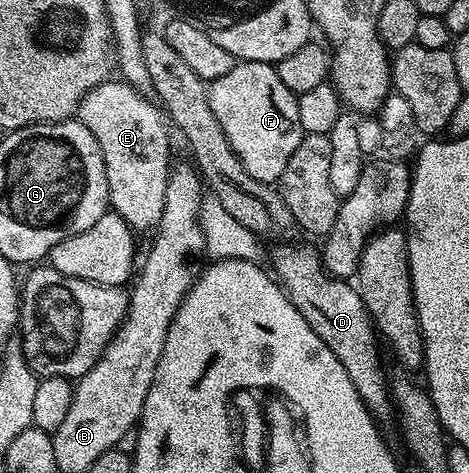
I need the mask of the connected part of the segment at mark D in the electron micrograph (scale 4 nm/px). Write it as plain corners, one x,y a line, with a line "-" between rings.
283,246
273,258
272,273
288,294
291,304
311,324
311,328
335,352
335,360
343,364
355,392
378,423
394,417
393,400
389,392
390,375
385,375
385,366
381,363
381,350
377,347
379,335
373,325
367,308
361,299
361,291
356,285
340,278
330,277
325,271
325,264
317,253
307,246

